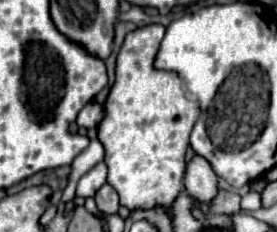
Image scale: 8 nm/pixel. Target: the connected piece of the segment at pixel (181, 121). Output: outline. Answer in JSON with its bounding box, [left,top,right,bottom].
[98,25,200,209]

